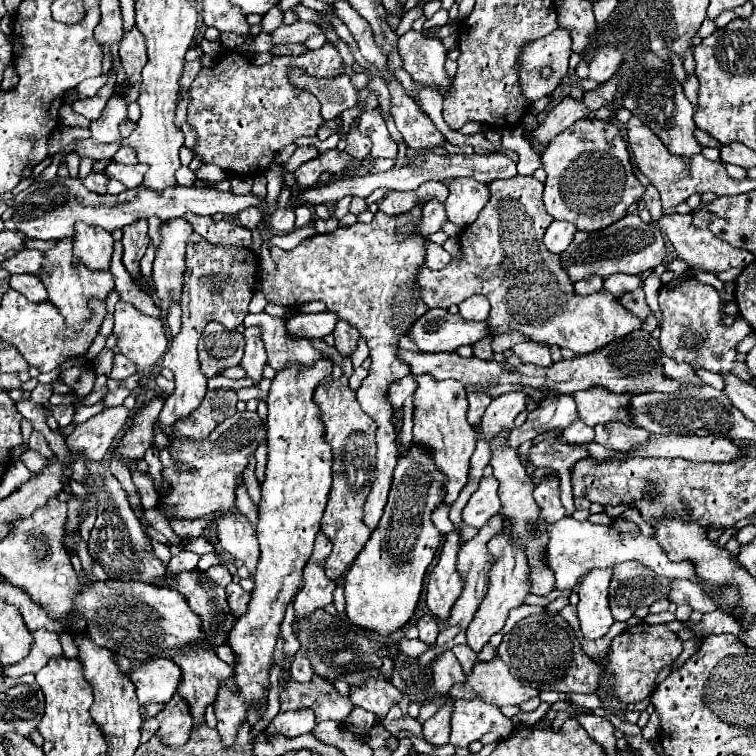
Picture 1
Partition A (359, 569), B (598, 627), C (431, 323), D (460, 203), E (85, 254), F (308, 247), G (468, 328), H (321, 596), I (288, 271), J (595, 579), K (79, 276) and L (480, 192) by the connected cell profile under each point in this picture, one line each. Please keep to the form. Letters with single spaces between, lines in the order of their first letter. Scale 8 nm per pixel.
A
B J
C G
D L
E
F I
H
K

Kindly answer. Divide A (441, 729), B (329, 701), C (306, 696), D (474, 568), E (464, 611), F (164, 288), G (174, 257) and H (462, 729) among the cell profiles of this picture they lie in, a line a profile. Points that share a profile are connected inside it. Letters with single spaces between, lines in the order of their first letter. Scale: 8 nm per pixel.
A
B C
D E
F G
H

